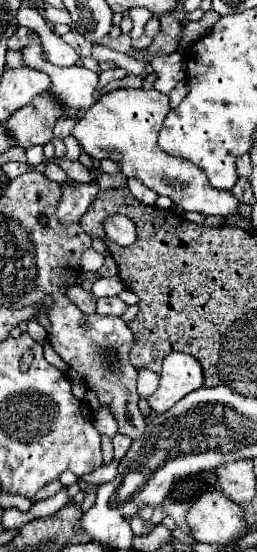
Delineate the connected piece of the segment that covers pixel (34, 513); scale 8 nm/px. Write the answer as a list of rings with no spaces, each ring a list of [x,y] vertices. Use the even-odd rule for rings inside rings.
[[[61,489],[57,495],[53,495],[51,499],[45,499],[45,501],[39,501],[39,503],[33,503],[29,515],[33,519],[43,519],[43,517],[49,517],[51,513],[57,513],[65,503],[67,503],[67,493],[65,489]]]

